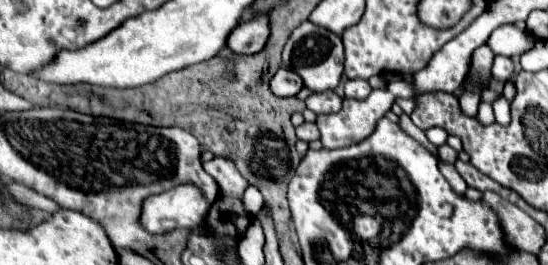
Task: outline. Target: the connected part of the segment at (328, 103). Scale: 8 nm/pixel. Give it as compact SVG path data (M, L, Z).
M333 90L331 92L321 92L321 94L311 94L305 104L309 110L315 114L325 114L325 112L339 112L341 110L343 98L339 98Z

